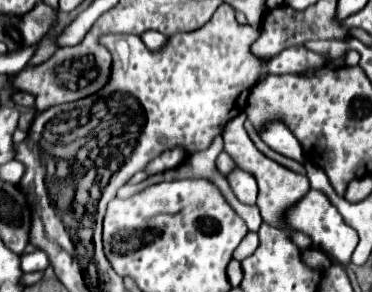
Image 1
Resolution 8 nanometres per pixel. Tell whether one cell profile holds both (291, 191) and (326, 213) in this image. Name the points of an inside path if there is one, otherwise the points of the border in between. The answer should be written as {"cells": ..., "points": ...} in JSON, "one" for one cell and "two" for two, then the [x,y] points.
{"cells":"two","points":[[311,189],[306,193],[305,198],[286,211],[285,224],[290,229],[305,233],[312,240],[313,246]]}

